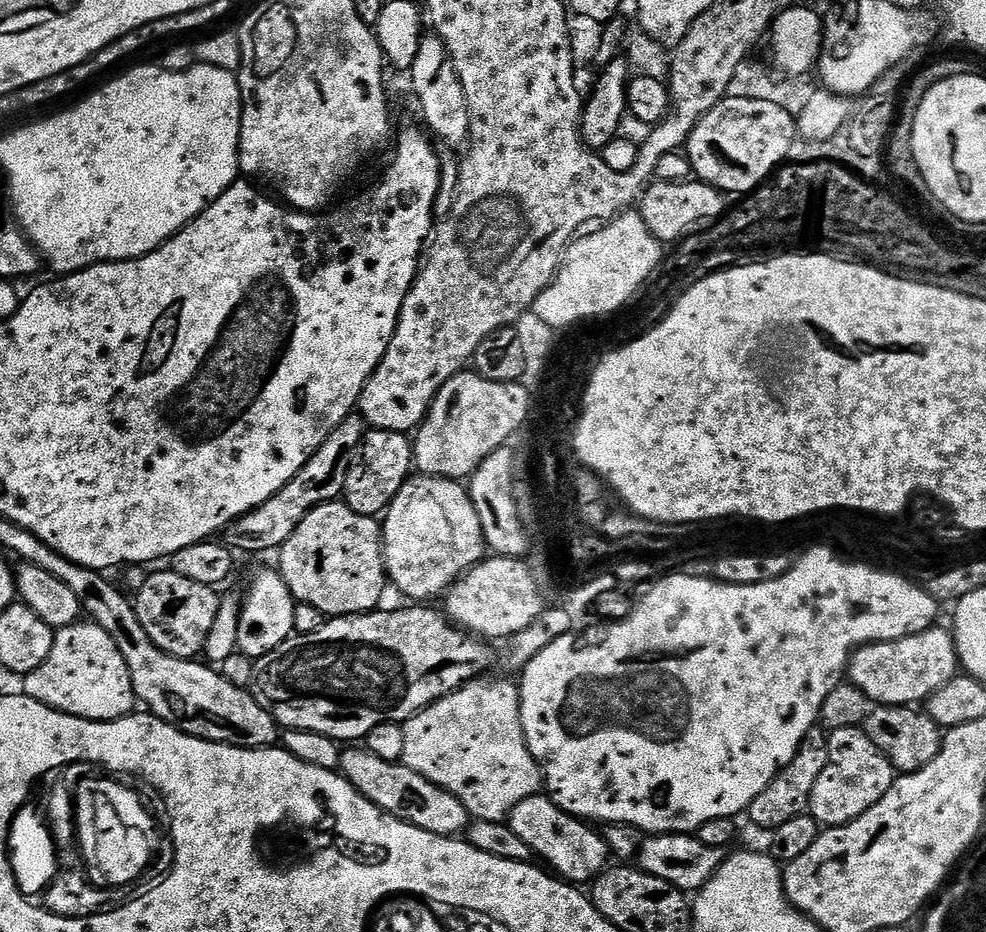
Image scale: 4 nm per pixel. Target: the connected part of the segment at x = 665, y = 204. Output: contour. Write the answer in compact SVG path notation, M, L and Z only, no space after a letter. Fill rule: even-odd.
M699 178L682 181L656 180L649 183L639 197L638 211L642 222L646 222L646 230L650 230L650 234L654 234L654 238L659 240L661 245L668 246L683 240L697 226L719 220L726 212L724 200L726 200L725 193L719 192L717 188Z

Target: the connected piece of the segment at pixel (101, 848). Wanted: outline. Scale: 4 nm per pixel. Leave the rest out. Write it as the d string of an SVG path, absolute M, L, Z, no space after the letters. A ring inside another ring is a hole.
M84 784L84 792L74 792L74 795L82 864L92 864L92 876L100 884L124 884L148 860L148 844L152 844L154 830L148 824L145 801L131 787L112 788L112 784Z

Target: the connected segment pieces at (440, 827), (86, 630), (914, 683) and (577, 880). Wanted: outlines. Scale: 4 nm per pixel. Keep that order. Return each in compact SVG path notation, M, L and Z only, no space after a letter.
M348 746L341 751L339 771L354 786L354 790L361 792L374 806L430 834L456 838L470 823L466 806L462 806L454 794L422 778L422 774L414 774L414 770L407 768L403 762L385 762L383 758L378 758L378 754L370 754L370 750L363 746Z
M77 622L59 629L46 662L27 673L23 680L23 695L62 714L87 720L120 720L138 704L136 691L130 682L130 670L126 670L126 658L122 658L110 634L91 622Z
M933 626L924 632L881 644L863 644L848 661L847 679L868 695L873 705L919 705L957 675L956 641L947 627Z
M537 794L522 798L522 802L518 802L514 810L510 810L506 822L510 830L514 830L514 834L518 834L522 842L526 842L533 857L541 856L545 860L543 863L557 877L573 886L587 885L609 867L610 853L603 835L597 829L595 832L592 829L595 827L589 826L579 816L561 810L547 795Z

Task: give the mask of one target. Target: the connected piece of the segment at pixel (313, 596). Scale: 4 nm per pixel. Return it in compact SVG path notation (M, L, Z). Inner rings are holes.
M343 502L318 506L298 522L298 530L278 549L278 556L279 574L293 597L299 603L318 606L325 617L361 616L381 607L384 584L386 588L384 534L375 516L354 514Z

